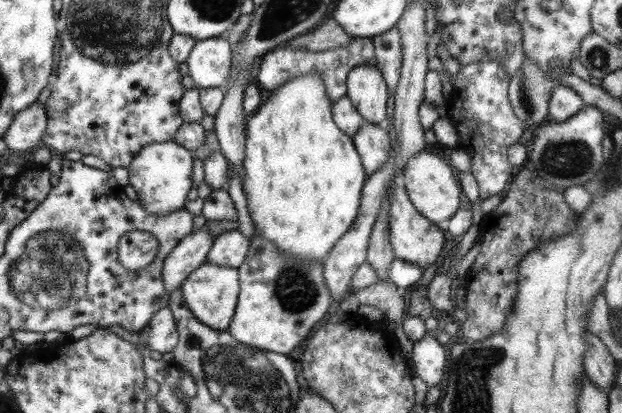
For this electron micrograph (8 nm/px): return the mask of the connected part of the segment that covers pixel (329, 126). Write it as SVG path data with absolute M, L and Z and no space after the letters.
M319 74L293 78L270 92L268 101L248 120L243 188L255 232L271 240L280 252L302 261L322 262L351 230L360 214L366 174L355 142L334 121L332 102Z

